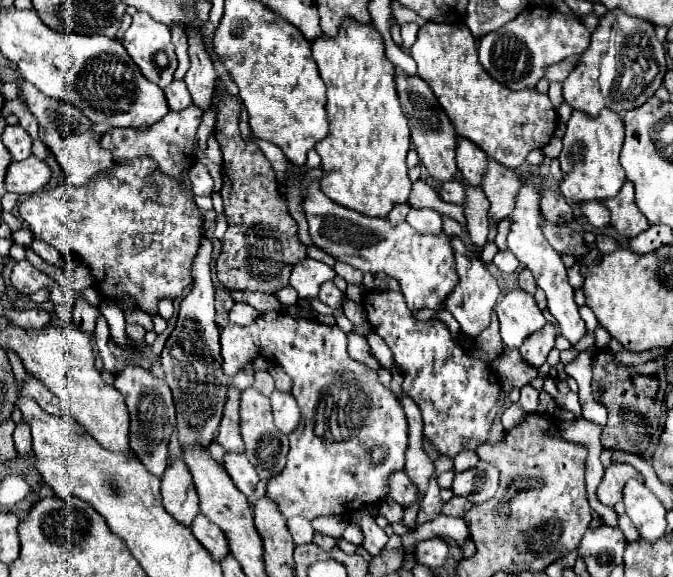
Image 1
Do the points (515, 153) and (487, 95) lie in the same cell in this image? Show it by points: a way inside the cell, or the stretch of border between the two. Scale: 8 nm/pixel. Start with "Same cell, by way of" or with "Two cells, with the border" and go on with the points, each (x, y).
Same cell, by way of (505, 130)

